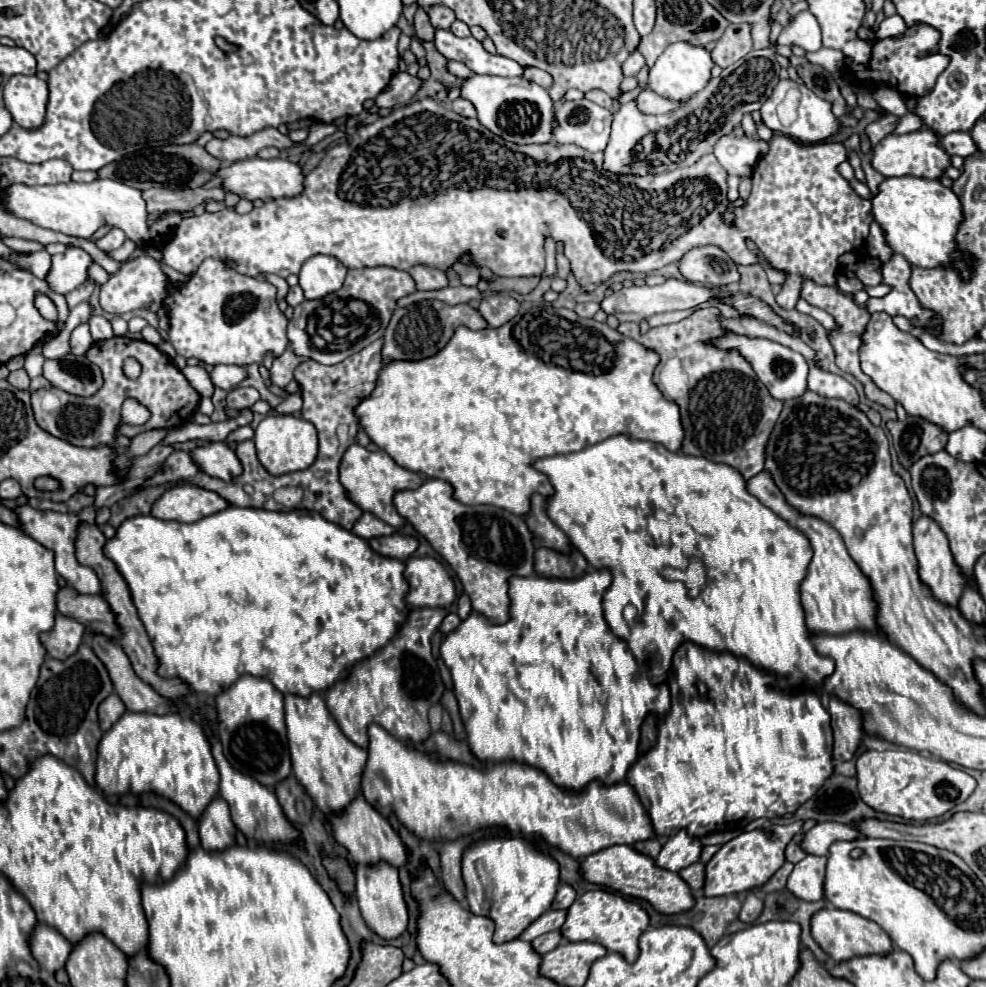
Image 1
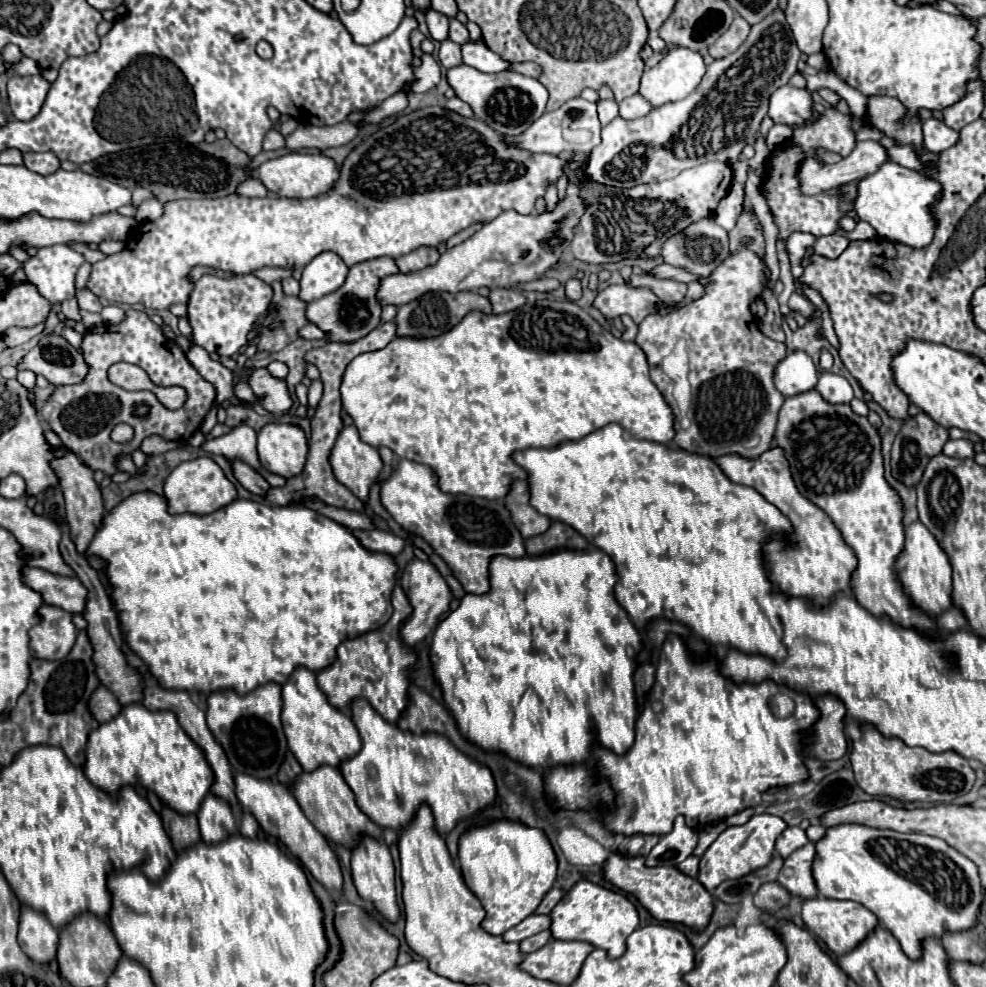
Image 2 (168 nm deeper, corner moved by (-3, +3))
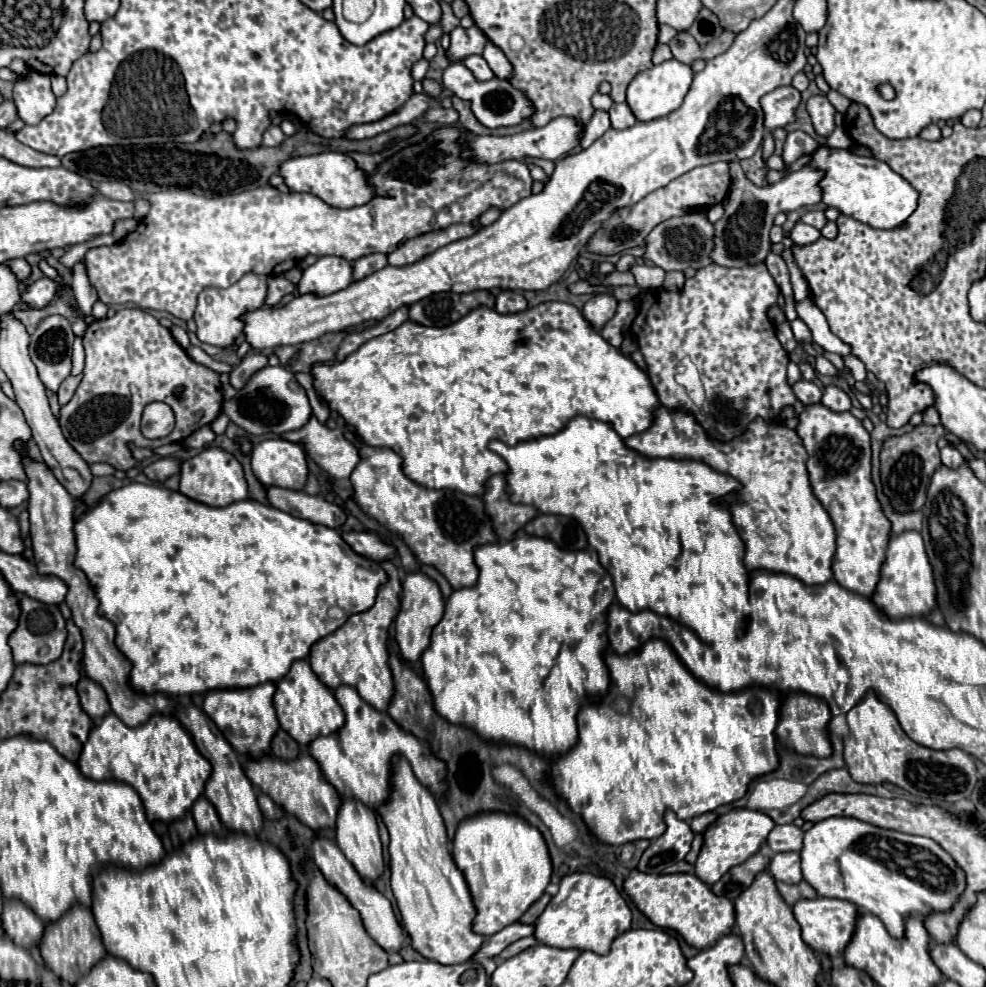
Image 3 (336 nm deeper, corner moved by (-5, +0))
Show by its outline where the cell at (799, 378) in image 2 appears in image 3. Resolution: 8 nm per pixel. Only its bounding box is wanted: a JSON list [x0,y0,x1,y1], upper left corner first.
[793,380,821,404]

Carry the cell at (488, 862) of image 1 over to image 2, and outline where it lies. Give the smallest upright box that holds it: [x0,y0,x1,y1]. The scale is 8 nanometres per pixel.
[459,819,557,935]

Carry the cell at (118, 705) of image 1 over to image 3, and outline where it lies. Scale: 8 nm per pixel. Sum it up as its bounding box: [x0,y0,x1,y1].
[77,678,111,718]

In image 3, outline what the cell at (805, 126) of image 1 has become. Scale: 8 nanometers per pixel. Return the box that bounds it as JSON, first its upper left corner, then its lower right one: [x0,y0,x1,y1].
[759,86,801,130]

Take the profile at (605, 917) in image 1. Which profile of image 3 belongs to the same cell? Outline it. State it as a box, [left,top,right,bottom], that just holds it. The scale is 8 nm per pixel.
[533,872,631,954]

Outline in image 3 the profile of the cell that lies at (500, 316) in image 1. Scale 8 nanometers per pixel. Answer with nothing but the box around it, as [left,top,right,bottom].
[495,290,527,314]

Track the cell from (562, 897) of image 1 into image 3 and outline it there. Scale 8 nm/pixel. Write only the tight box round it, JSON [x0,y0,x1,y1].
[519,894,551,924]

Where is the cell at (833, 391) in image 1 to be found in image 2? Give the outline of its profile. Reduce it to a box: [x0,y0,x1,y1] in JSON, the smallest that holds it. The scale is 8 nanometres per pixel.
[815,371,853,403]

